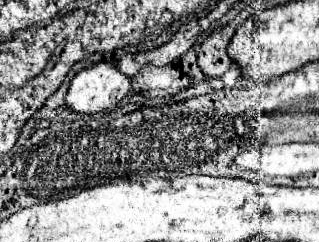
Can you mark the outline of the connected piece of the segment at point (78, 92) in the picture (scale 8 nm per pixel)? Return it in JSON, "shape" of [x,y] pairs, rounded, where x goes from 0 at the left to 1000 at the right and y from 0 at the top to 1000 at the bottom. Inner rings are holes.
{"shape":[[[357,252],[295,260],[232,310],[207,384],[207,426],[251,467],[307,467],[364,450],[370,417],[408,376],[408,318]]]}

